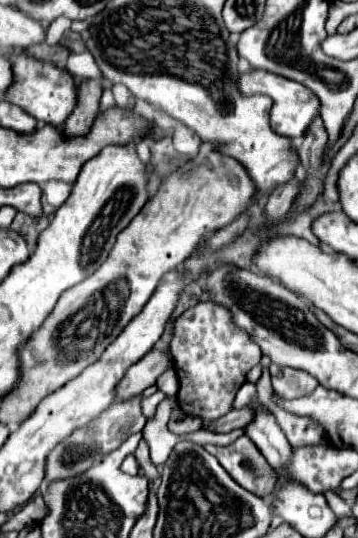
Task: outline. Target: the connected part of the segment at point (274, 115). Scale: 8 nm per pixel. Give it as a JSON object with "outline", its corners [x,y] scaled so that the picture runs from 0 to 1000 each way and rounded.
{"outline":[[[707,132],[707,136],[684,136],[673,139],[668,151],[668,165],[684,177],[751,177],[763,184],[763,203],[757,203],[757,236],[779,247],[779,251],[802,251],[813,258],[841,255],[863,232],[874,229],[880,217],[897,214],[897,188],[891,180],[880,180],[880,173],[869,173],[869,165],[858,165],[852,158],[835,158],[830,151],[779,143],[768,136],[746,136],[746,132]]]}

